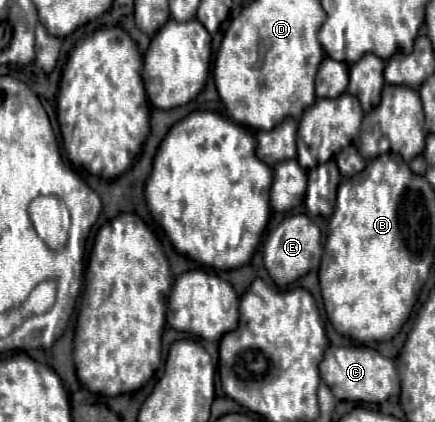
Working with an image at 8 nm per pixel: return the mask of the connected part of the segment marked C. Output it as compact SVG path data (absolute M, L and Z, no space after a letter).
M329 346L325 350L323 362L319 364L321 380L331 388L333 396L337 400L349 400L349 402L385 402L389 396L399 394L399 374L395 368L395 362L381 356L377 350L367 346Z

